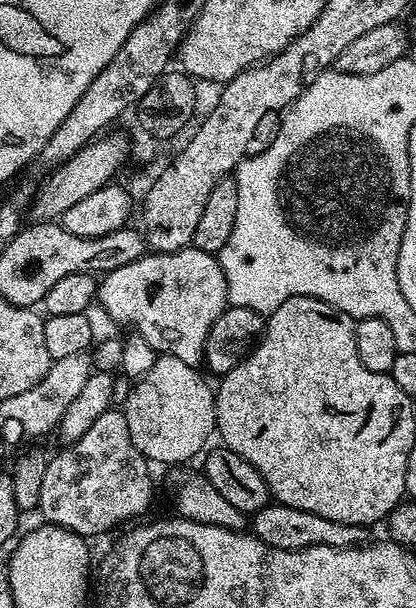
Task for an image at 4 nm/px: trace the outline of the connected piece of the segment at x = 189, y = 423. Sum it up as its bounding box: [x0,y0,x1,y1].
[122,355,215,466]

